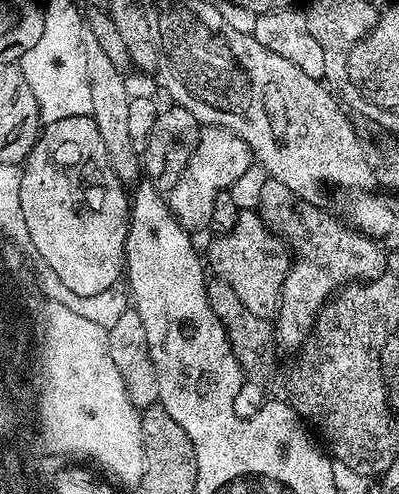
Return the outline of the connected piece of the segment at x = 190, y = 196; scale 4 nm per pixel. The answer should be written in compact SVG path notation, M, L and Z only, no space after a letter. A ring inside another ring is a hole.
M212 124L201 127L200 138L184 173L177 181L177 186L166 193L166 207L177 218L181 227L192 234L210 229L213 218L213 202L217 202L217 194L228 191L245 174L245 170L253 167L253 157L249 146L237 138L229 130Z

